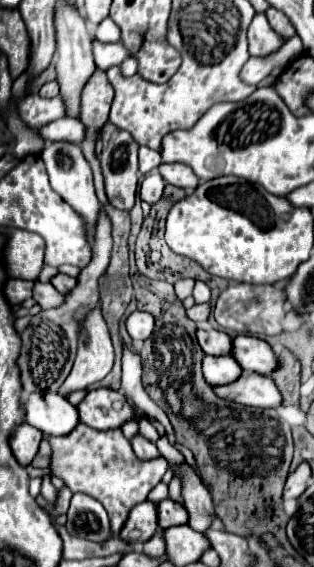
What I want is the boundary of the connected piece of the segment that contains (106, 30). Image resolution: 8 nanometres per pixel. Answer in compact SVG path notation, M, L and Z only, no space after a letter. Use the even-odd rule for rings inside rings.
M106 18L102 24L98 24L96 38L98 38L98 42L118 42L120 28L110 18Z

